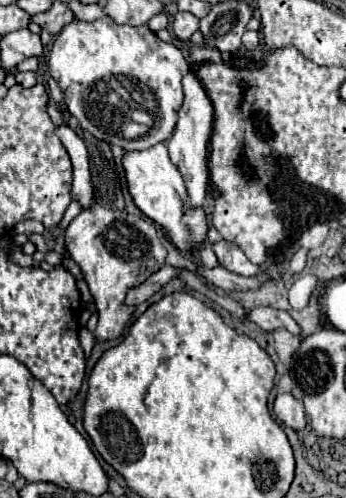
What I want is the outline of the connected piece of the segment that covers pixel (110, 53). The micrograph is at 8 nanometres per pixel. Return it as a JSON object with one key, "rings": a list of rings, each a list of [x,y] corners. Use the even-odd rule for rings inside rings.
{"rings":[[[105,16],[95,22],[73,20],[71,24],[67,24],[51,48],[47,68],[65,94],[67,110],[79,120],[79,124],[93,136],[109,144],[119,144],[123,150],[129,152],[129,150],[147,150],[149,146],[165,142],[171,136],[177,122],[177,110],[181,108],[183,102],[181,78],[187,74],[189,64],[179,48],[159,40],[147,26],[141,28],[129,24],[121,26],[115,24],[109,16]],[[113,74],[129,74],[131,78],[141,80],[153,90],[153,94],[161,102],[161,124],[157,124],[157,128],[151,128],[141,138],[125,140],[119,138],[117,134],[103,130],[103,118],[107,114],[101,92],[105,84],[101,84],[101,78],[113,78]]]}

